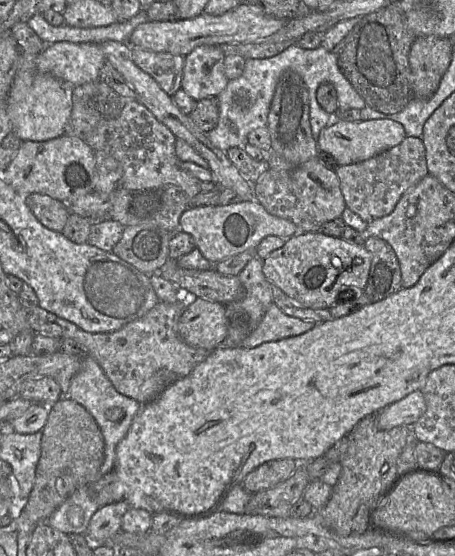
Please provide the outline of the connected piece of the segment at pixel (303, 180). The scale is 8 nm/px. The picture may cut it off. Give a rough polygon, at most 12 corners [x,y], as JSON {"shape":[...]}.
{"shape":[[316,158],[269,169],[254,200],[300,232],[346,208],[336,172]]}

